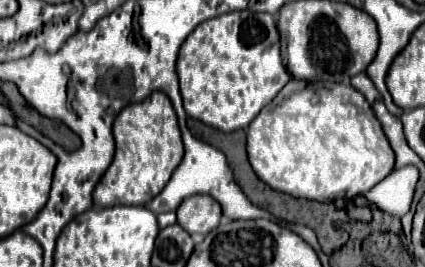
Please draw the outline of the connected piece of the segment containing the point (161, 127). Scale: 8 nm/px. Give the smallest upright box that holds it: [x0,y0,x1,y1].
[93,92,183,206]

